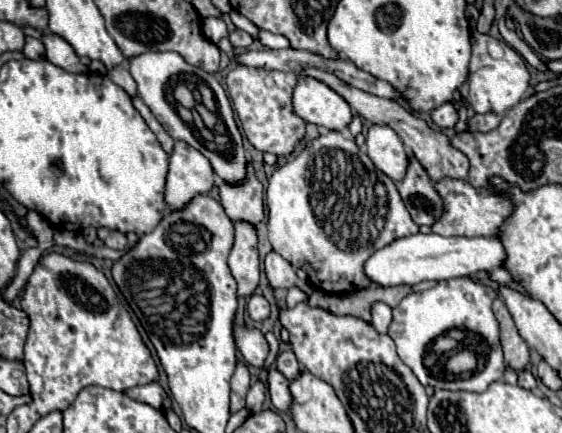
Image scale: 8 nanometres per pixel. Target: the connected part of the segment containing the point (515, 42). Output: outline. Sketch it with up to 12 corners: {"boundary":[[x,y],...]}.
{"boundary":[[500,19],[498,29],[502,39],[518,51],[532,67],[546,71],[544,61],[504,25]]}

